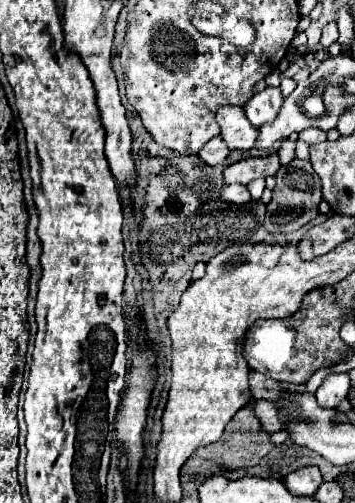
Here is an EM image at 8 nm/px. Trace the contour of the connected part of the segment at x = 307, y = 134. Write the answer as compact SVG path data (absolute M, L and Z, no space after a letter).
M307 128L307 130L299 132L299 140L307 142L307 144L325 142L325 140L327 140L327 132L323 132L323 130L319 130L319 128Z

